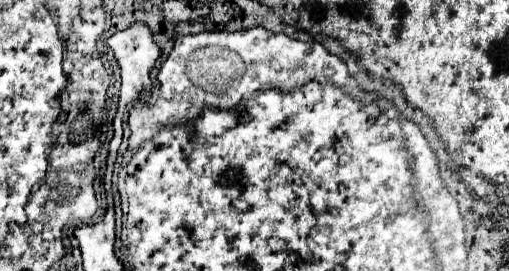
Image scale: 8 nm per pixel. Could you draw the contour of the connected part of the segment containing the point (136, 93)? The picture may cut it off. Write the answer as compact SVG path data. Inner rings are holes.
M133 23L129 29L119 31L107 39L107 45L111 47L115 61L121 67L121 91L119 91L119 107L127 107L133 101L145 101L151 95L151 77L149 71L155 65L155 61L161 55L159 45L153 39L151 29L145 23Z

